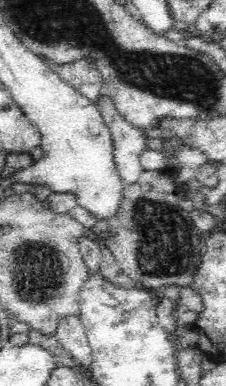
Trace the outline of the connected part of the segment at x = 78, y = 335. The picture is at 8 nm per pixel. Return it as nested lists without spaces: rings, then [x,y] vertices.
[[[69,314],[59,318],[57,329],[52,335],[56,336],[64,350],[78,360],[80,366],[90,368],[91,346],[79,315]]]

